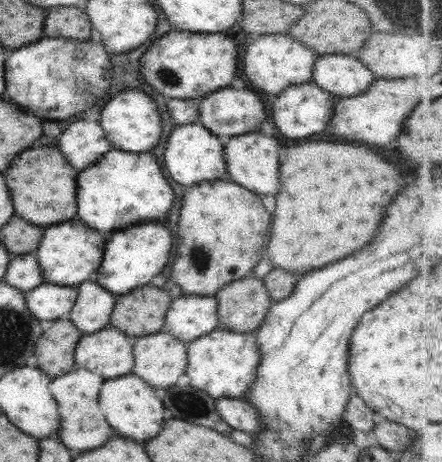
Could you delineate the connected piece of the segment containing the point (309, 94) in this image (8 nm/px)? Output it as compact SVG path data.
M303 83L303 85L295 85L295 87L287 87L281 93L277 94L276 99L271 105L271 121L277 127L277 131L287 137L287 139L301 139L301 137L309 137L313 133L323 131L327 125L327 121L331 119L333 104L335 103L335 95L315 87L313 83Z

